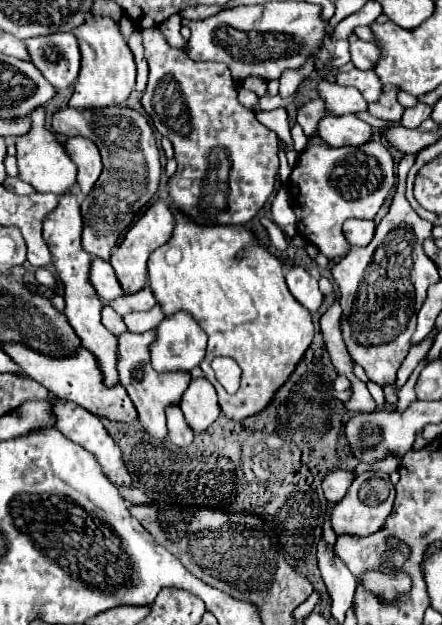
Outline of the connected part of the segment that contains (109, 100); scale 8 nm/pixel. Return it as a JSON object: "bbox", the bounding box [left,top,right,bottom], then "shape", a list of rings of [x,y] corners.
{"bbox":[69,16,135,108],"shape":[[[89,16],[83,26],[73,32],[81,48],[81,72],[75,84],[75,92],[69,100],[71,108],[105,108],[123,104],[135,90],[135,62],[133,54],[123,40],[119,26],[111,18]]]}

